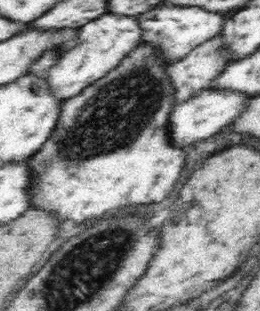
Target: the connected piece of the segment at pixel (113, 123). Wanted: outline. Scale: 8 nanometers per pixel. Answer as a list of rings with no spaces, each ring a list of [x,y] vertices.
[[[142,40],[140,44],[137,44],[127,55],[120,61],[119,65],[116,65],[109,73],[105,73],[103,77],[97,78],[93,85],[86,86],[74,96],[65,98],[62,103],[61,115],[59,115],[59,121],[51,133],[49,140],[45,143],[45,146],[34,153],[29,158],[29,164],[31,164],[31,170],[33,170],[33,199],[31,199],[32,205],[40,206],[42,209],[53,209],[55,213],[61,215],[63,221],[69,221],[69,219],[75,219],[75,221],[83,221],[83,219],[93,219],[93,217],[99,217],[99,213],[105,213],[113,207],[125,207],[125,205],[131,205],[131,203],[151,203],[151,201],[161,201],[167,193],[173,191],[175,183],[179,181],[181,173],[183,173],[183,167],[185,167],[185,159],[187,159],[187,151],[181,148],[181,146],[175,146],[172,140],[172,133],[169,132],[169,119],[173,113],[173,107],[178,103],[176,96],[176,89],[173,84],[173,80],[169,76],[168,69],[171,61],[168,61],[168,57],[165,56],[163,50],[157,48],[157,45],[150,41]]]

